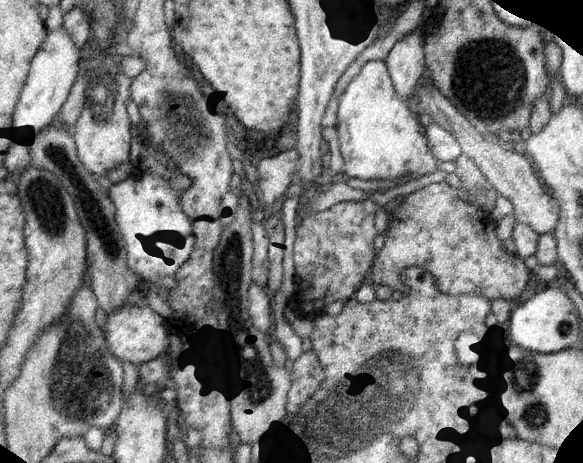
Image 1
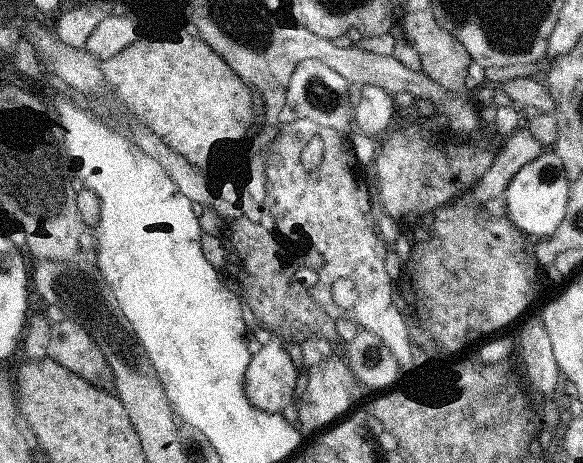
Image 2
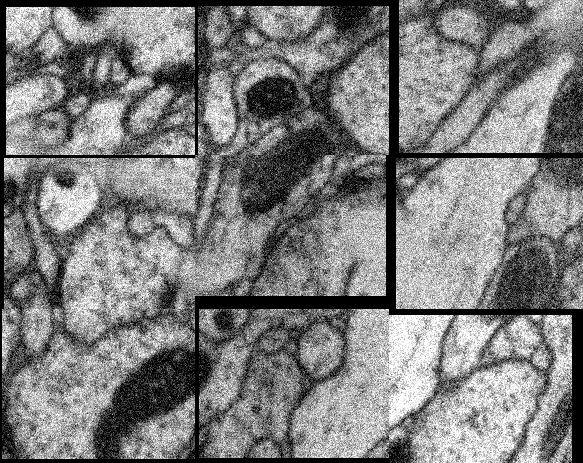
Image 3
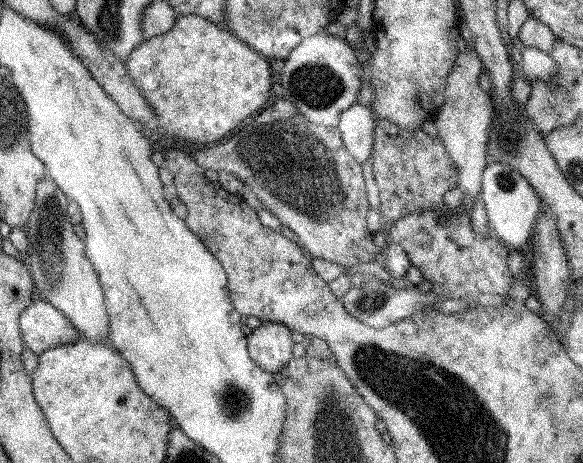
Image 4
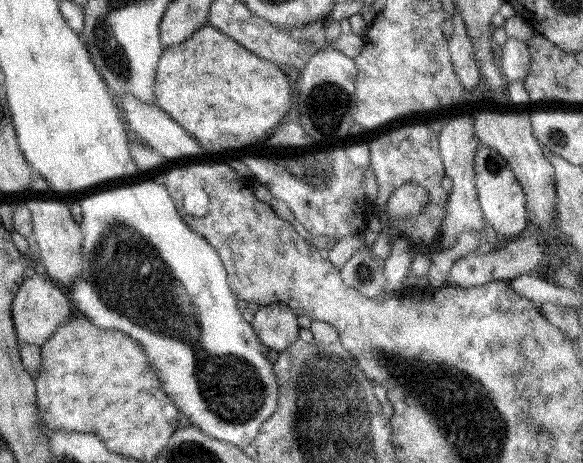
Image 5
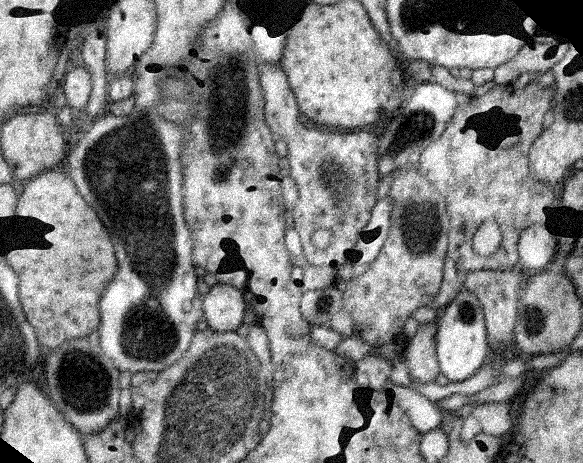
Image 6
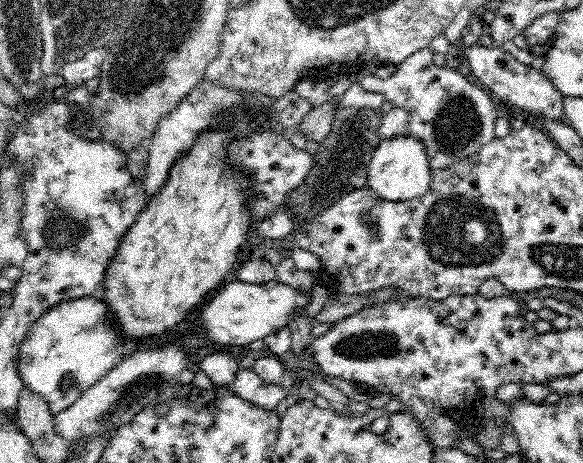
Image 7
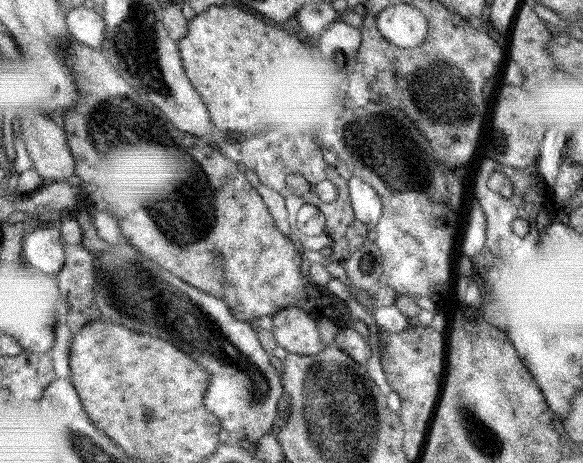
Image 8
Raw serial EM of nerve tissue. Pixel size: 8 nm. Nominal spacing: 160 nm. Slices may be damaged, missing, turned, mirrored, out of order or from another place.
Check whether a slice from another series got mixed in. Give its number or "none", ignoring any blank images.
7

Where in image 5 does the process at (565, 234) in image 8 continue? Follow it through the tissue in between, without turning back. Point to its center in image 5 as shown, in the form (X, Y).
(521, 255)

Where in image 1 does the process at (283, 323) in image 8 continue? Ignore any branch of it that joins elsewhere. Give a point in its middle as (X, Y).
(136, 336)

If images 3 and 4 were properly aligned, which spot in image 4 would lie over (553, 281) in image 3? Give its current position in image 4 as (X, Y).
(35, 278)

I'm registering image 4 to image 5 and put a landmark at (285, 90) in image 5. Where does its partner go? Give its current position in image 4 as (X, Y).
(283, 69)

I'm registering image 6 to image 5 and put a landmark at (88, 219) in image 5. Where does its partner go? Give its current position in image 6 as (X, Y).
(126, 117)

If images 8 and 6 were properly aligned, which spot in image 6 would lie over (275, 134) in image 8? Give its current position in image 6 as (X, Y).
(331, 136)

